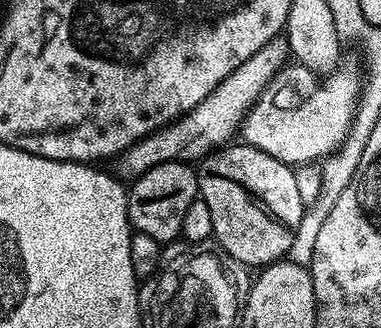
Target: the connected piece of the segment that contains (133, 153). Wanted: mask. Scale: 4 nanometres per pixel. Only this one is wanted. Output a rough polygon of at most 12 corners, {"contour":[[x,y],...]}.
{"contour":[[272,39],[194,109],[115,156],[135,181],[229,142],[289,62]]}

